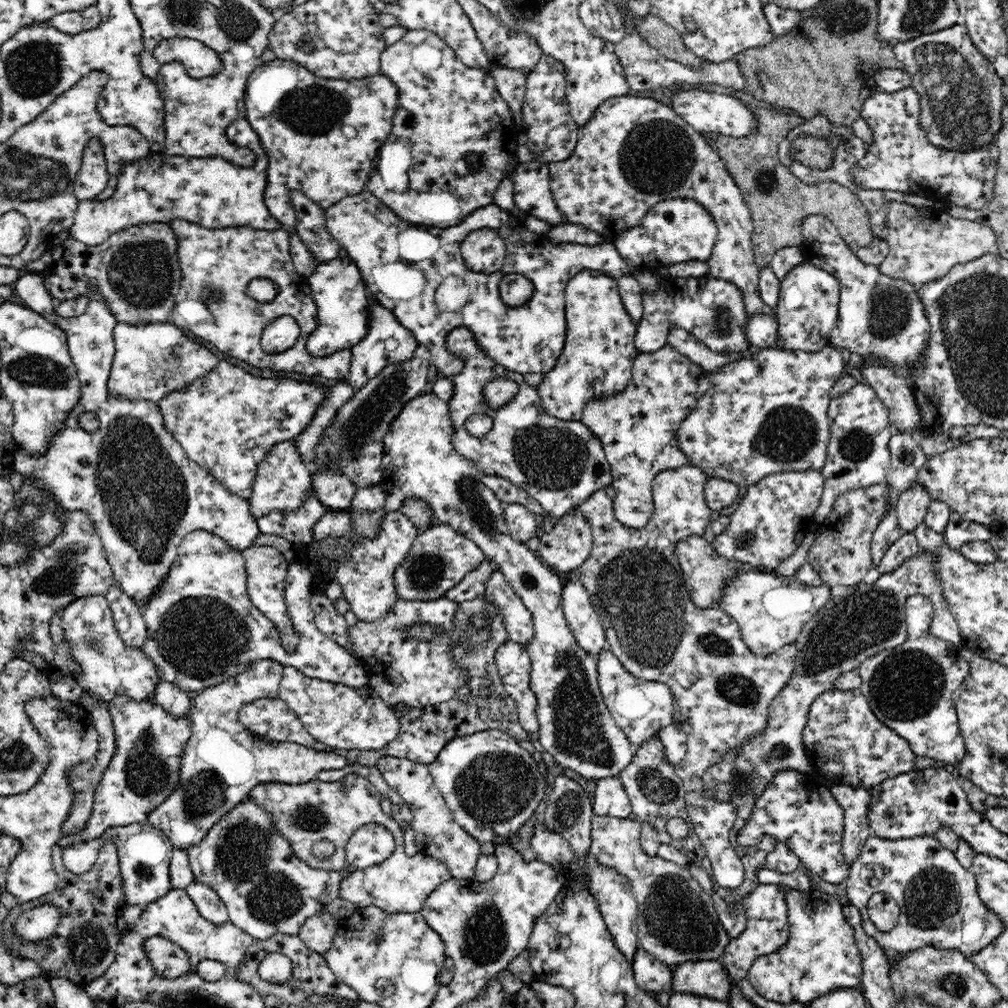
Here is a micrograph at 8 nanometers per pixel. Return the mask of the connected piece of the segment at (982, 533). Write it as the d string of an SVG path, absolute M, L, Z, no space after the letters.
M951 511L947 527L942 535L948 546L956 552L959 552L960 546L964 544L989 541L993 537L988 527L966 520L954 511Z

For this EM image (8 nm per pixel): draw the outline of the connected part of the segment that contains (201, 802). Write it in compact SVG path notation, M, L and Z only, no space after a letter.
M256 660L246 672L222 684L193 694L191 735L180 760L180 782L163 804L148 814L147 823L160 829L175 849L198 845L214 824L249 798L250 792L266 782L305 784L322 770L338 770L349 763L333 750L317 751L290 741L264 741L238 719L238 710L258 698L278 698L283 665L275 660Z

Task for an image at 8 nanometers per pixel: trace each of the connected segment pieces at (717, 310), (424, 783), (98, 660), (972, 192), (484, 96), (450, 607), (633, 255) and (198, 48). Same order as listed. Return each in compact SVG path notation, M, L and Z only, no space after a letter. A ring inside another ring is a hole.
M710 275L700 278L664 277L657 291L643 291L643 317L637 325L635 347L637 352L656 352L667 345L671 329L682 328L716 354L730 356L743 354L751 347L748 341L748 310L744 307L744 294L731 281Z
M385 756L376 761L376 768L382 773L384 781L392 788L410 808L414 815L413 829L415 842L419 854L430 856L444 863L451 875L457 879L473 881L475 876L476 861L480 858L480 844L468 834L468 831L458 826L454 821L452 812L448 809L443 795L436 788L432 779L429 765L416 761Z
M92 595L72 599L70 604L61 611L61 619L63 638L69 644L70 652L75 656L76 662L81 668L80 672L75 674L79 691L96 695L106 702L118 695L126 695L136 701L153 696L156 683L161 680L158 676L156 665L152 662L152 659L148 659L144 648L130 647L130 645L126 645L122 641L116 630L113 614L105 597Z
M912 87L903 88L898 92L876 91L862 105L861 118L872 130L873 142L867 145L865 155L851 170L853 182L860 188L878 190L898 190L912 192L929 197L933 204L946 200L950 205L964 208L982 208L990 198L993 198L997 163L990 156L990 145L978 147L970 151L949 151L930 144L924 129L920 124L921 97Z
M414 29L407 30L405 35L397 40L394 44L387 45L382 54L380 54L380 74L388 76L392 82L398 87L399 96L396 112L392 118L392 130L388 138L384 140L384 144L380 147L378 156L375 158L368 178L366 189L374 196L378 197L386 206L390 207L397 216L413 226L421 226L425 228L448 228L448 226L456 226L464 222L470 213L475 210L488 206L493 202L493 196L500 184L500 181L505 177L508 162L515 156L517 150L517 135L520 134L521 127L516 124L513 119L508 103L502 99L500 92L497 90L496 81L488 70L479 68L470 68L465 65L456 53L442 40L436 33L428 30ZM468 156L479 156L481 165L475 171L470 169L466 158Z
M446 596L429 601L399 598L380 620L358 622L349 627L348 642L352 643L352 650L356 651L359 663L368 675L368 689L391 706L404 703L420 708L449 702L460 684L464 684L464 671L448 659L448 630L452 628L457 604ZM416 623L436 627L436 637L409 636L409 628Z
M678 197L651 206L639 225L614 235L613 241L626 263L639 272L691 260L707 261L717 234L717 224L703 205L690 198Z
M192 38L162 40L152 54L160 64L180 61L190 78L204 78L216 74L222 68L222 61L216 52Z

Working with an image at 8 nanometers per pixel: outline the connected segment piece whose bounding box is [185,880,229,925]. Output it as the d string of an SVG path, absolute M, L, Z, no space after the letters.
M194 880L185 888L185 891L195 901L196 908L206 921L216 925L229 922L226 905L210 886Z

